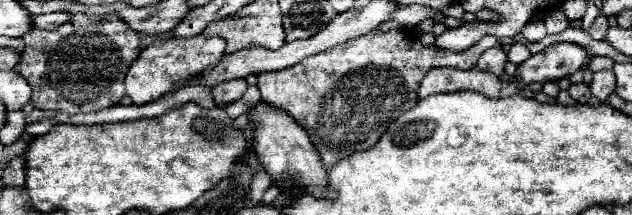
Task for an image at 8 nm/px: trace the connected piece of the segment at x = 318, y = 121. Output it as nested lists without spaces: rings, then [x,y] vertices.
[[[374,30],[360,38],[352,38],[340,46],[334,46],[332,50],[324,50],[312,58],[306,58],[290,68],[278,72],[262,72],[256,78],[262,98],[278,110],[290,114],[310,134],[312,144],[320,152],[324,166],[332,168],[342,158],[354,152],[370,150],[394,120],[398,120],[406,110],[416,106],[416,92],[420,80],[430,68],[448,66],[470,70],[476,66],[480,54],[492,46],[500,46],[500,40],[484,38],[484,42],[478,42],[476,46],[472,46],[472,50],[466,50],[464,54],[440,54],[438,50],[432,50],[432,46],[422,46],[414,34],[408,34],[404,30]]]

